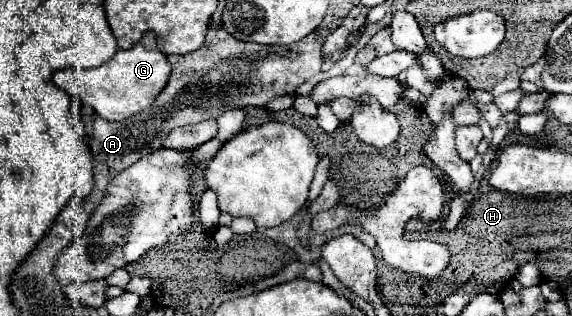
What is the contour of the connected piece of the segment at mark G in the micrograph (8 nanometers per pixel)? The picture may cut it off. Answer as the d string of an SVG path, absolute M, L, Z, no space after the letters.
M152 32L144 34L136 46L128 50L118 50L110 62L98 68L64 68L54 74L54 82L58 88L64 88L72 98L78 98L82 104L92 106L98 116L110 122L120 122L150 108L158 94L164 90L168 78L170 62L156 48L156 36Z

